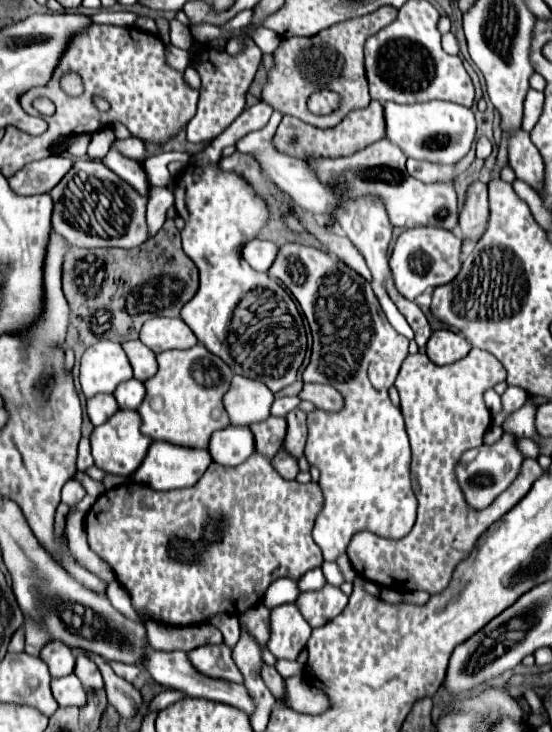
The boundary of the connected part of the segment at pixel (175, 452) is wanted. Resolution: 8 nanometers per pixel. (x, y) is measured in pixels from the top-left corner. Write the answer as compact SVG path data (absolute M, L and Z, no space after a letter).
M153 441L141 467L133 473L133 481L149 485L151 489L157 489L157 491L191 487L201 479L201 475L207 471L209 465L211 465L211 455L207 449L189 449L189 447L171 445L165 441Z

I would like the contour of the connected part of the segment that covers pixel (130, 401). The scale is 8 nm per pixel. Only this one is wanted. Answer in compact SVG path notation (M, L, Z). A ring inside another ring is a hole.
M129 379L115 389L115 399L119 409L137 409L145 397L145 387L137 379Z

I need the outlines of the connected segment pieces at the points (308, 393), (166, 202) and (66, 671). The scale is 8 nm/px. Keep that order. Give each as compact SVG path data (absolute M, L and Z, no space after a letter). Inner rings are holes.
M305 383L301 389L299 399L311 401L317 409L325 411L339 411L343 407L343 397L337 389L331 385L317 385L317 383Z
M151 187L147 203L147 225L149 237L153 237L165 223L165 213L173 205L173 193L167 187Z
M51 641L41 649L41 659L47 663L51 677L65 677L73 673L75 667L75 655L73 651L61 643L61 641Z

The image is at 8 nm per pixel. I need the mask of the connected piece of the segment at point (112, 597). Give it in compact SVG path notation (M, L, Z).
M119 581L109 583L109 587L107 587L107 597L109 597L109 601L113 603L113 607L117 607L117 609L119 609L123 615L127 615L129 619L141 621L141 619L139 619L139 615L133 611L131 599L129 599L127 591L125 591L125 589L119 585Z

